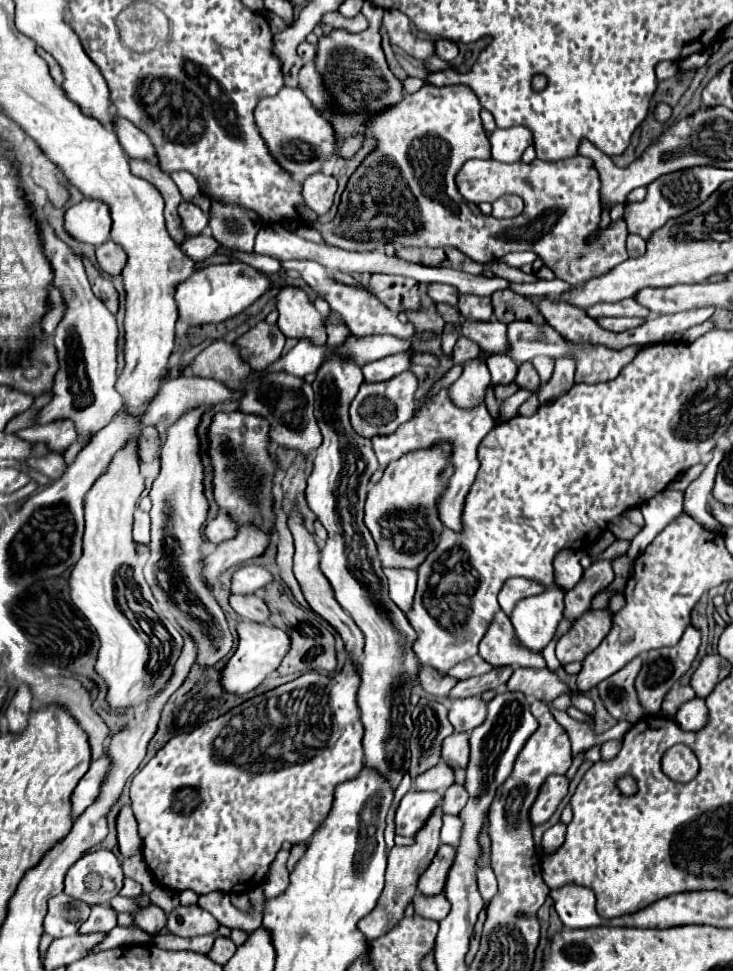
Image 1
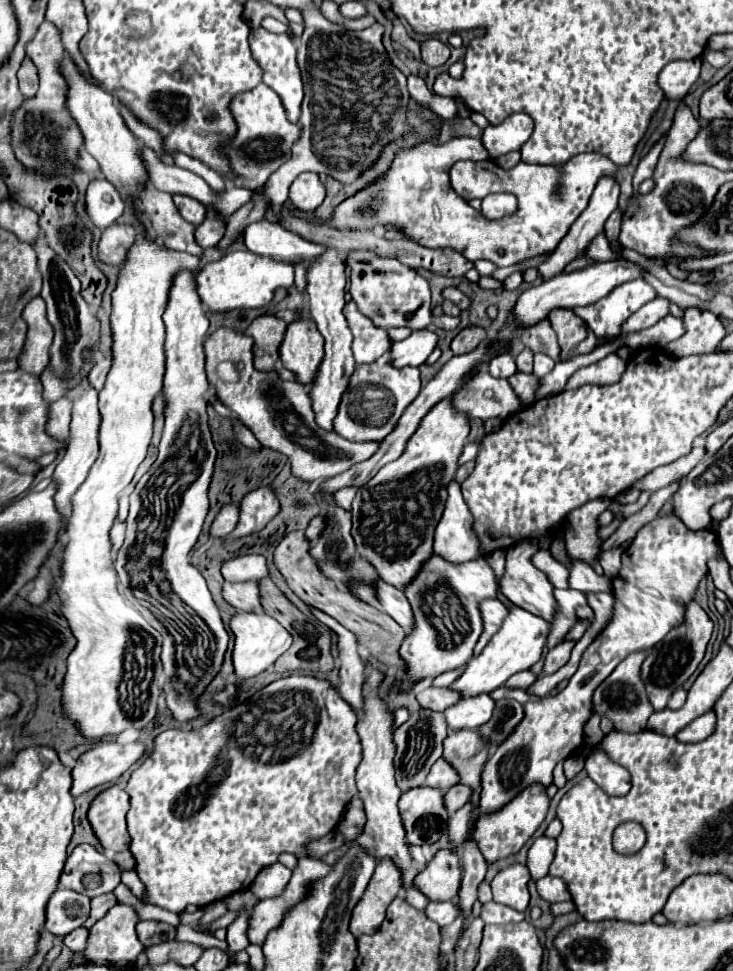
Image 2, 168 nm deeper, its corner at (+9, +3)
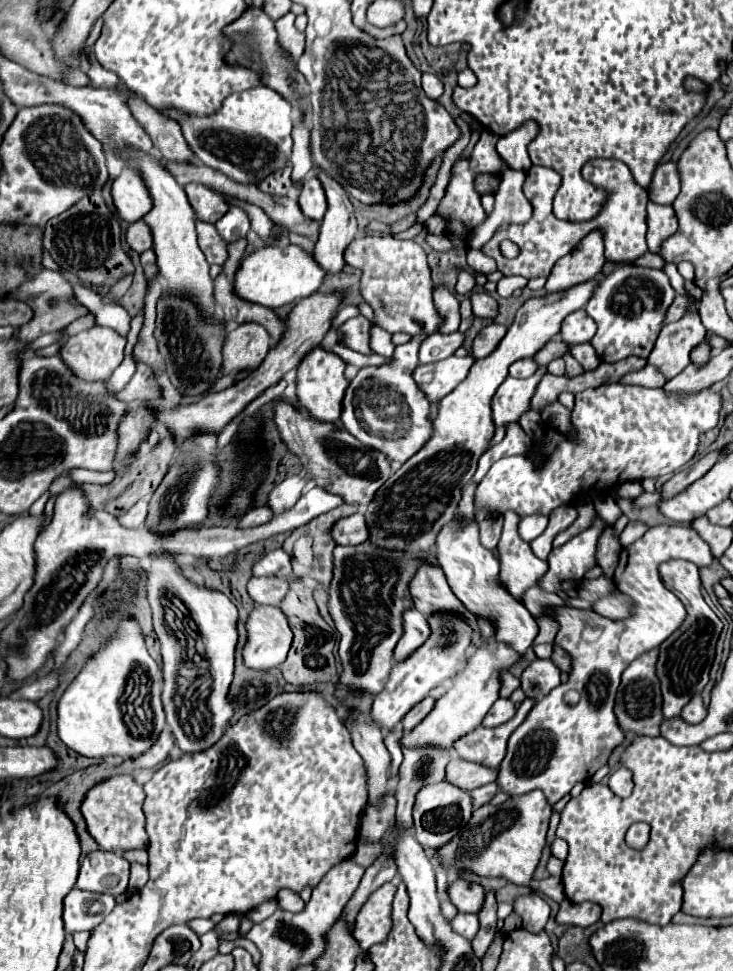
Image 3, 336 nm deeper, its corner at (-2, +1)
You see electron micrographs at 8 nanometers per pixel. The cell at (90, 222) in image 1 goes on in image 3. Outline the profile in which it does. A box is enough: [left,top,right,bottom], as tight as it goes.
[111,167,151,221]

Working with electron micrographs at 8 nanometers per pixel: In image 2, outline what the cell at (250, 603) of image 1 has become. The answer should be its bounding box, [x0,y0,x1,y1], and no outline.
[222,581,262,611]

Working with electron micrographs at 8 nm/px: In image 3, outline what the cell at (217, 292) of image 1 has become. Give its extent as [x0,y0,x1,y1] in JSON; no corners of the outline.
[235,245,325,309]

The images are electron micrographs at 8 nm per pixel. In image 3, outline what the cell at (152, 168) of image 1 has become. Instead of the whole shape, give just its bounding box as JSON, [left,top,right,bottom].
[195,221,227,265]

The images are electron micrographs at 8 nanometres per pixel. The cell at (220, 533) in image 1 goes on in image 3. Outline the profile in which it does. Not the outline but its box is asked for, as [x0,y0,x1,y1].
[237,507,273,529]

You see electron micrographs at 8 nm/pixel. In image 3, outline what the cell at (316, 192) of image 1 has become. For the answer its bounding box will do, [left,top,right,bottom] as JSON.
[299,175,327,221]

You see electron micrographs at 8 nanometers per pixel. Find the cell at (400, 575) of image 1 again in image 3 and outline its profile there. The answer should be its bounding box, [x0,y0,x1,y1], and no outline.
[395,609,431,659]

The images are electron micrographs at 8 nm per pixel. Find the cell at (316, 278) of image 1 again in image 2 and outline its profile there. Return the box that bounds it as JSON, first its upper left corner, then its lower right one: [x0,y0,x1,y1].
[344,301,390,365]

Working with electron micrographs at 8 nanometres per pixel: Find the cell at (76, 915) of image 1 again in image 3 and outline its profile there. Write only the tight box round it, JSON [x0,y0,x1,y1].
[63,889,115,933]

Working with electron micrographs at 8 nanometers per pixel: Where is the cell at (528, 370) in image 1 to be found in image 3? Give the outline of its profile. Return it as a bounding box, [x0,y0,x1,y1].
[533,339,567,367]

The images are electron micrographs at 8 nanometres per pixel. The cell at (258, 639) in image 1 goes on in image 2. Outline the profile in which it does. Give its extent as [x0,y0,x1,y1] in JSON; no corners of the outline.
[230,611,292,679]

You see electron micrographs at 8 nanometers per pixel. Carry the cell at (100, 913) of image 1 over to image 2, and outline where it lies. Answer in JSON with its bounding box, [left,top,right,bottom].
[64,927,88,951]

